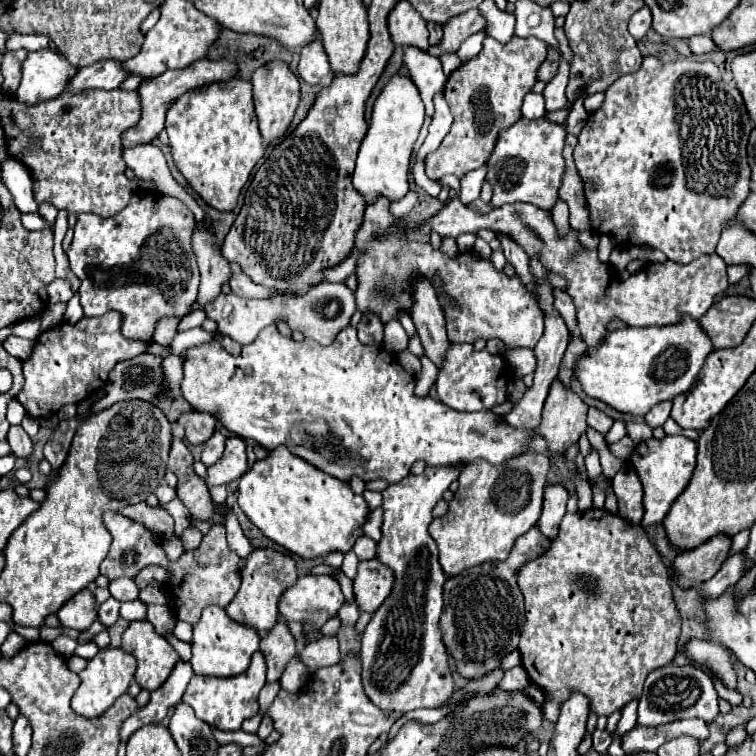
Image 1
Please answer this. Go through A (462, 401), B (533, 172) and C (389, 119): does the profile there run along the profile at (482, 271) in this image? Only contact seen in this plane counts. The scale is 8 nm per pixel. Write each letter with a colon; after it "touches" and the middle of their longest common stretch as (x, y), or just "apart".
A: touches (461, 343)
B: apart
C: touches (377, 199)

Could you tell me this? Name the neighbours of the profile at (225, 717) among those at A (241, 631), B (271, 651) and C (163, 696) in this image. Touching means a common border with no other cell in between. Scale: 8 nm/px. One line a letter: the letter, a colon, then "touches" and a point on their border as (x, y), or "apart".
A: touches (231, 675)
B: touches (265, 663)
C: touches (186, 687)

